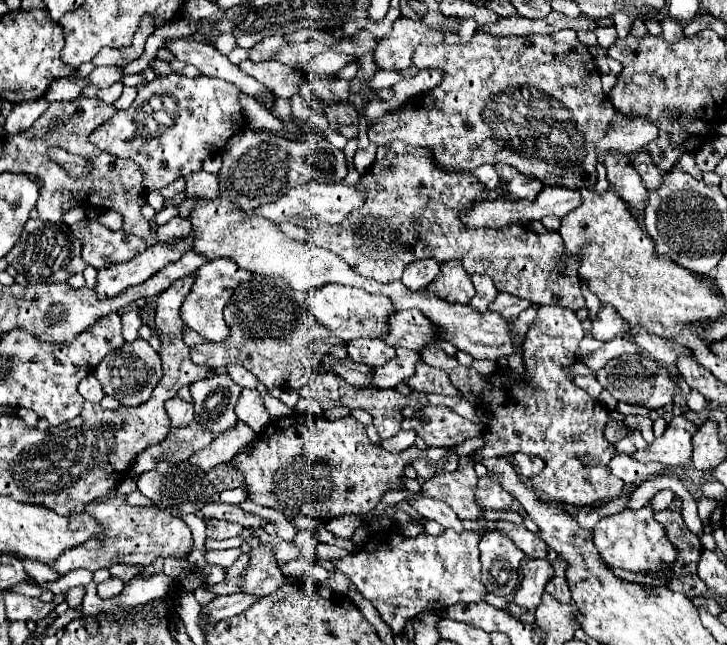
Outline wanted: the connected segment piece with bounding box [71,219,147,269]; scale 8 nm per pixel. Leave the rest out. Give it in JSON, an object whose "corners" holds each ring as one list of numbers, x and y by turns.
{"corners":[[85,219,77,225,71,225,71,233,83,245,83,261,95,269,131,261,135,255,147,249,147,243,139,237,127,235,123,231,109,231,95,219]]}

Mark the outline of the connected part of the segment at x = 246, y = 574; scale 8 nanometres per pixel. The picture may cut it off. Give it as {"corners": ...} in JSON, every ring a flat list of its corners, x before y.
{"corners":[[263,545,251,551,249,555,249,565,241,573,241,583,239,583,239,593,255,595,255,597,265,597,279,589,285,583,283,573,279,571,279,565,271,551]]}

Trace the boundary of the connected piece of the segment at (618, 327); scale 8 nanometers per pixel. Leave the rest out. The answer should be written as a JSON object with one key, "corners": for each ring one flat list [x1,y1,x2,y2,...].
{"corners":[[601,307,597,317,593,319,591,337,599,339,599,341,611,341,613,337,625,335,627,331,629,331,629,325,623,323,621,317,617,317,617,313,613,313,613,309]]}

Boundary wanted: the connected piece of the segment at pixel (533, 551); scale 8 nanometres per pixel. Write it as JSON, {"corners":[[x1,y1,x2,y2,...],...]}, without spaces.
{"corners":[[479,517,477,523,483,527,481,531,477,531,479,537,489,531,499,531,499,533,507,535,527,557,531,557,531,559,547,557,547,545,535,533,525,529,523,525,513,525,513,523,505,523,505,521,487,521,483,517]]}

